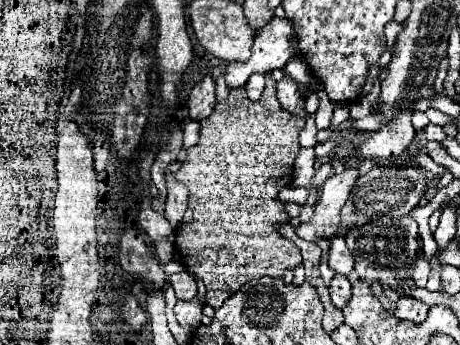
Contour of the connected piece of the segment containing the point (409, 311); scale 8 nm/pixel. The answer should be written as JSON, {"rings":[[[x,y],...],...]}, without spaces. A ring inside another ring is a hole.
{"rings":[[[404,295],[398,299],[398,305],[394,309],[396,321],[410,321],[414,325],[422,323],[426,319],[426,313],[428,313],[428,307],[422,301],[412,299],[412,297],[404,297]]]}

